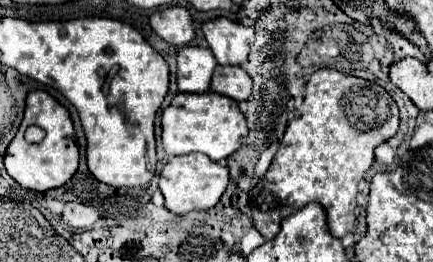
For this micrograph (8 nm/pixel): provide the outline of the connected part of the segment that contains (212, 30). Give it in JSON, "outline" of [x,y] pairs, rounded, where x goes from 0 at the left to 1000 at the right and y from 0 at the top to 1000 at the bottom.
{"outline":[[[524,65],[473,80],[469,134],[506,248],[561,248],[589,149],[580,103],[538,88]]]}

